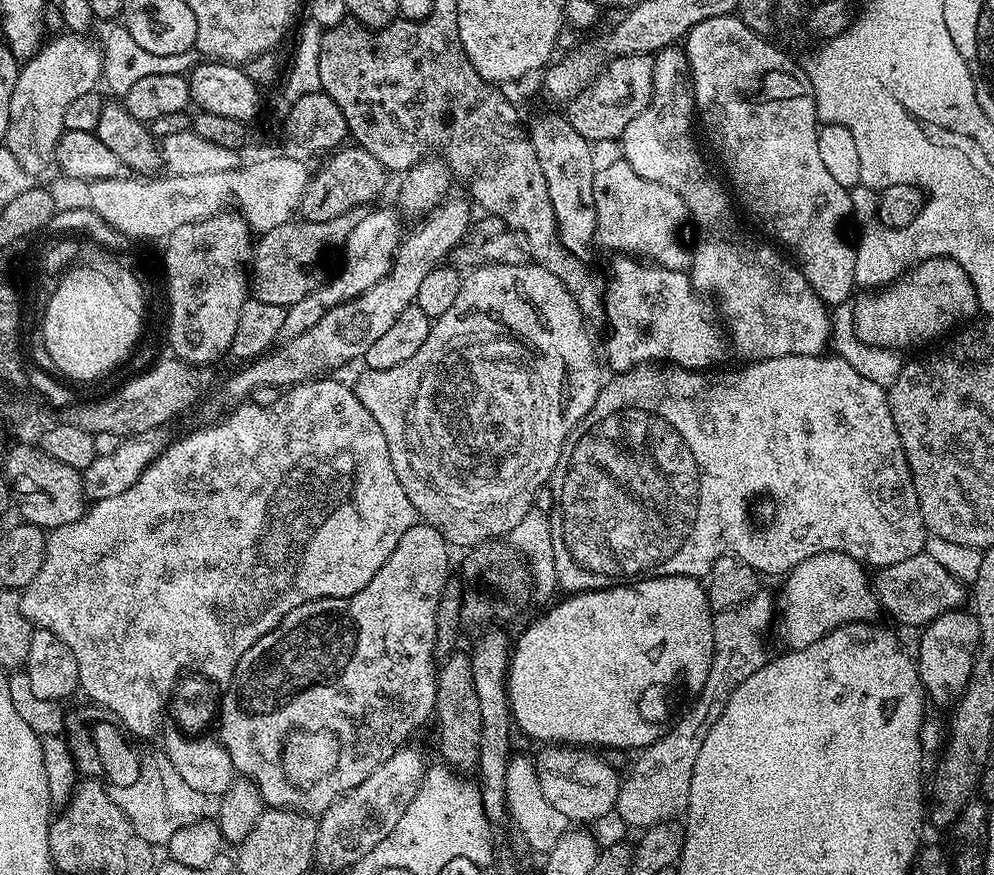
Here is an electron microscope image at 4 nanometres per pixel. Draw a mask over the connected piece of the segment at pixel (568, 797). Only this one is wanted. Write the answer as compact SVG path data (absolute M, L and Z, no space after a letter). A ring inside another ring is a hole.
M544 746L539 750L541 751L540 756L537 755L535 761L538 770L538 782L542 782L542 794L546 794L550 806L557 808L569 822L584 826L588 824L586 823L587 820L589 822L601 820L615 809L622 776L600 757L603 755L579 746Z

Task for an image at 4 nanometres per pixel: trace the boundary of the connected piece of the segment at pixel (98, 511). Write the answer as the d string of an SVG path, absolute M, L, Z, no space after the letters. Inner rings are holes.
M315 378L295 384L280 395L272 406L258 406L255 402L245 402L239 407L231 409L227 414L221 415L224 417L217 424L208 424L205 428L196 428L193 432L186 433L181 440L174 441L172 445L169 443L128 490L118 494L117 497L95 501L85 511L82 518L78 518L66 526L58 526L47 533L45 560L42 562L41 569L38 570L37 577L20 592L22 614L26 614L26 618L36 628L45 628L50 630L50 634L58 634L58 638L62 638L62 642L66 642L66 646L70 646L70 650L74 650L74 658L78 658L79 691L85 692L89 696L87 699L93 705L99 705L101 709L108 712L112 711L114 714L112 716L133 737L135 737L134 735L152 736L156 731L157 735L161 731L166 720L170 682L174 682L176 668L180 668L180 664L190 666L194 672L199 668L204 668L204 672L208 672L209 678L214 678L217 682L231 680L242 654L246 654L246 650L250 650L250 646L254 646L254 642L258 642L258 638L270 634L270 630L274 630L274 626L278 626L278 622L282 622L282 618L286 618L286 614L290 614L290 610L311 600L321 600L324 596L346 598L350 594L358 594L358 590L362 590L362 586L366 586L366 582L370 582L370 578L374 578L374 574L378 574L378 570L382 570L382 562L386 562L386 558L390 558L390 554L394 554L394 546L398 546L402 534L406 534L406 530L410 530L410 526L417 523L416 507L410 502L402 482L398 482L398 474L394 474L394 462L390 462L390 450L386 446L386 434L382 434L382 426L378 426L378 422L374 422L370 410L366 410L366 406L362 406L362 402L358 402L355 391L349 385L347 388L340 380L326 379L330 378Z

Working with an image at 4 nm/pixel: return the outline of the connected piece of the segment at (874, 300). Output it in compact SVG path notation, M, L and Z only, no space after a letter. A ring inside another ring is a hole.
M944 257L924 260L911 269L910 274L869 296L871 298L854 304L852 324L856 327L857 338L876 348L905 350L920 348L923 344L935 345L953 330L967 325L978 312L971 278L958 262Z

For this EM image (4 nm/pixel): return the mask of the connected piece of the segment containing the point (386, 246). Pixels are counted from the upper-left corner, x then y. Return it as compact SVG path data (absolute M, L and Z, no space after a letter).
M380 208L377 212L367 213L365 211L361 215L358 226L354 226L354 230L350 230L350 234L342 245L344 257L340 260L340 269L337 270L336 276L330 277L325 284L324 281L317 283L316 289L310 294L306 294L306 298L302 298L302 302L294 302L289 308L286 308L286 318L278 330L277 341L285 342L297 338L314 326L332 307L360 296L383 278L392 257L396 254L396 247L402 239L401 217L395 211L393 212L388 208Z

